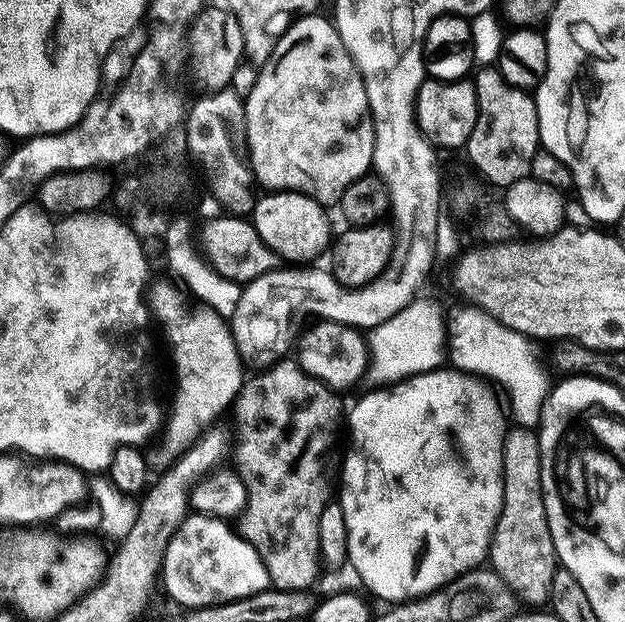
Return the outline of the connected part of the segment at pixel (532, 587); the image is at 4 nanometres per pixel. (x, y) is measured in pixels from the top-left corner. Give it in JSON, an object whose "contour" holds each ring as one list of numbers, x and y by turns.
{"contour":[[512,426,507,432,507,441,503,446,503,508,491,538,489,552,490,570,496,571,509,585,516,600,531,605,543,605,551,598,551,586,557,570,555,546,549,533,549,521,545,517,545,501,541,485,541,445,538,434,530,427]]}

